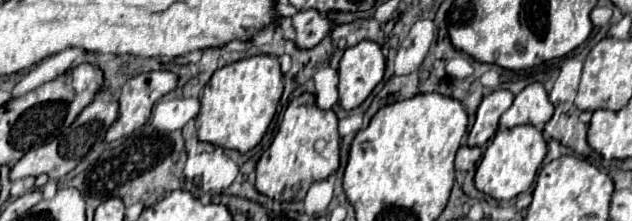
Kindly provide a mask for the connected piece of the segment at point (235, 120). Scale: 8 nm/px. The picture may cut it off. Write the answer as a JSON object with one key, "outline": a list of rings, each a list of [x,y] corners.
{"outline":[[[250,56],[216,70],[200,98],[202,108],[196,116],[198,140],[246,154],[264,138],[282,90],[282,72],[276,56]]]}

